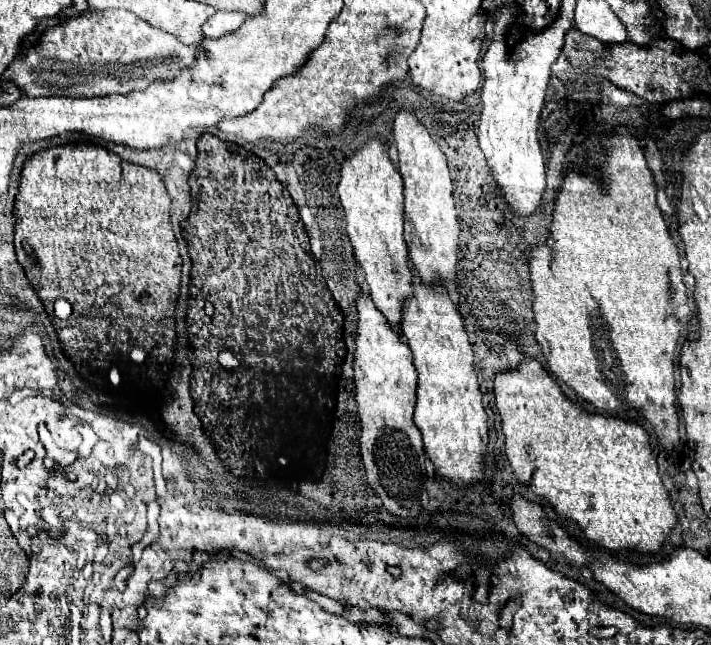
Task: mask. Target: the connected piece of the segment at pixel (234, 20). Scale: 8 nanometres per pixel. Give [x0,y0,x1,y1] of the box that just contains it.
[203,12,245,38]

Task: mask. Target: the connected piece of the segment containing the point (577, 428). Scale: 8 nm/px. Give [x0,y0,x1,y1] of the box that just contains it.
[495,358,677,554]

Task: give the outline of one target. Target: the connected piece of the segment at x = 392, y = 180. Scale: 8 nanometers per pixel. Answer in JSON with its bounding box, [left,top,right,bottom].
[337,138,413,330]

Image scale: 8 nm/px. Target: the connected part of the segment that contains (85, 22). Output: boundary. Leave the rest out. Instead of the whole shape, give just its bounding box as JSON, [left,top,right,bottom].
[3,8,197,98]

